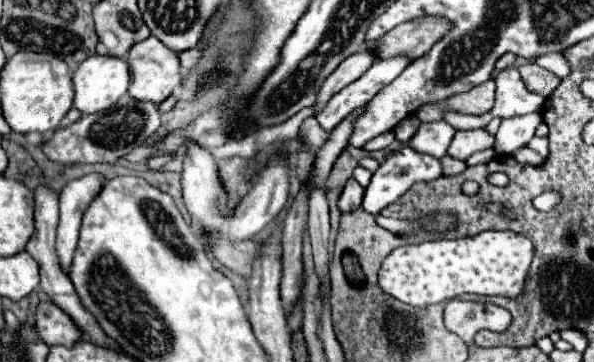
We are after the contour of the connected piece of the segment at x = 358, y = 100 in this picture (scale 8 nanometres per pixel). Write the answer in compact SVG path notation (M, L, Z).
M394 57L374 63L360 79L344 87L340 93L334 95L334 99L330 99L330 103L326 103L326 107L316 115L318 123L326 131L332 131L354 109L364 107L386 83L394 81L408 63L408 57Z

